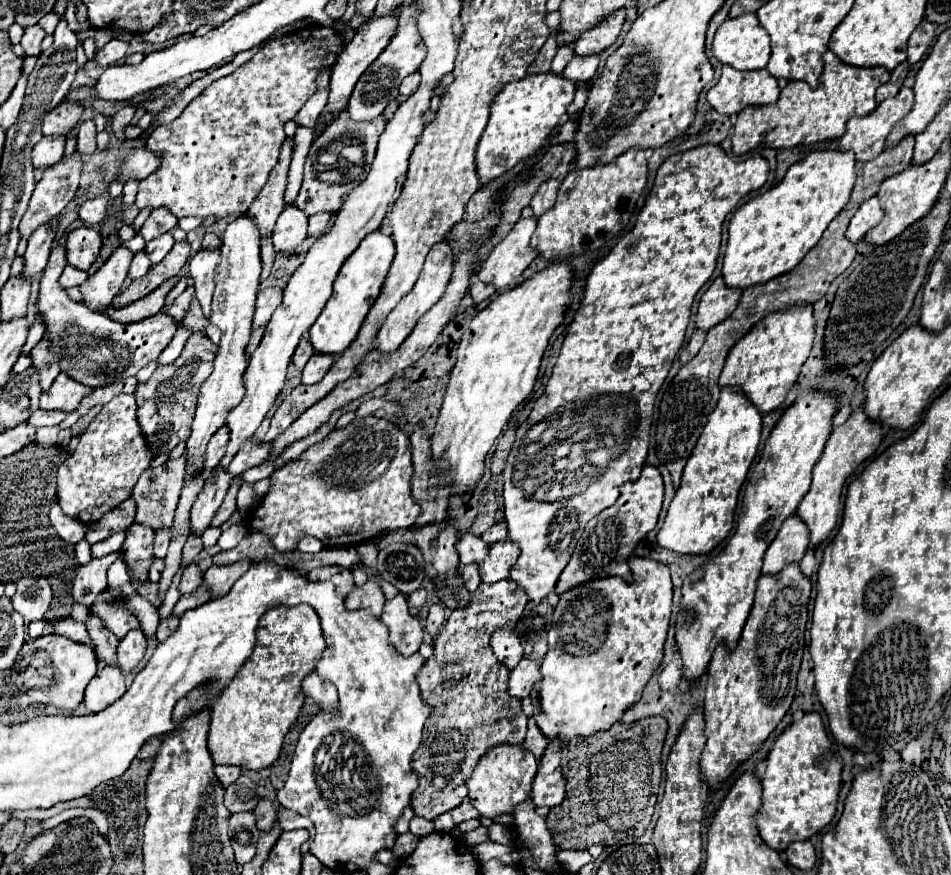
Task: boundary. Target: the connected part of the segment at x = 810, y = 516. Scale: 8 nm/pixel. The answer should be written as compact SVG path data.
M863 406L853 412L847 422L839 428L835 428L835 432L829 436L827 446L823 450L823 456L819 458L819 462L813 468L813 484L811 490L807 492L807 496L801 500L799 508L797 508L797 516L807 524L809 528L809 546L807 550L815 550L817 546L821 546L829 534L833 532L835 524L837 524L837 516L839 516L839 502L841 502L841 490L845 480L859 468L861 462L865 462L881 444L881 424L871 422L865 414L863 414Z

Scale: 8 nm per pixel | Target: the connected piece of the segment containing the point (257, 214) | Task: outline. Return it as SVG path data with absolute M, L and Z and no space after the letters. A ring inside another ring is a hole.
M285 140L283 150L281 150L281 158L279 158L277 166L273 168L273 174L269 174L269 182L265 184L265 188L257 196L257 202L253 202L253 206L247 212L249 218L257 224L259 232L261 232L261 264L263 264L261 280L265 280L271 274L271 266L275 260L271 232L273 232L273 226L275 226L279 214L285 208L283 192L287 186L287 172L289 172L291 154L293 154L291 142Z

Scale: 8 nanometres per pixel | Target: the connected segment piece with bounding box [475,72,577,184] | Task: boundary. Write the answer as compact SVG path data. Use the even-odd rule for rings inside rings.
M553 72L531 74L523 80L509 82L509 86L505 86L505 90L501 90L497 98L493 98L489 124L477 144L475 168L479 182L487 184L521 160L533 156L543 146L553 128L559 126L559 122L565 118L567 106L573 102L575 90L575 82Z

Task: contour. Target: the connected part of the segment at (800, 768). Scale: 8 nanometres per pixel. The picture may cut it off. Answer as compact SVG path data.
M817 712L805 714L777 736L767 756L767 772L761 782L763 806L757 812L759 834L769 848L783 852L791 842L809 840L833 820L841 790L841 770L837 746L829 740Z

